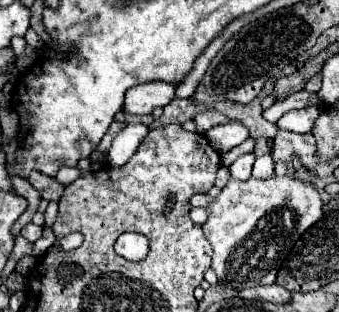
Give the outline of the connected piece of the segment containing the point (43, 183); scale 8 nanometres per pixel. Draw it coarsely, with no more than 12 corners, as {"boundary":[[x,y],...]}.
{"boundary":[[32,171],[28,181],[46,201],[58,201],[64,185]]}

